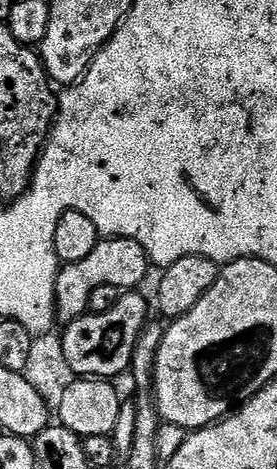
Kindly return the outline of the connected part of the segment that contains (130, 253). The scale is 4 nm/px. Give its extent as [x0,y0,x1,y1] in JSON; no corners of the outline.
[53,237,151,323]

